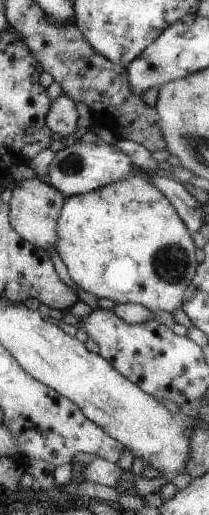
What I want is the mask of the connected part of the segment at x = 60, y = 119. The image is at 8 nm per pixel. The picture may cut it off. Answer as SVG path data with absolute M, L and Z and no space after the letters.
M61 95L51 100L49 111L45 114L46 126L69 140L77 128L78 110L76 103L68 96Z

